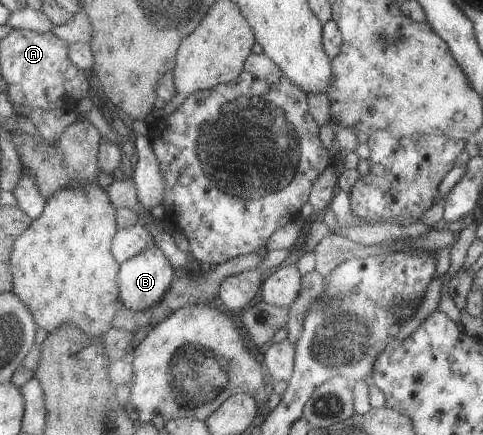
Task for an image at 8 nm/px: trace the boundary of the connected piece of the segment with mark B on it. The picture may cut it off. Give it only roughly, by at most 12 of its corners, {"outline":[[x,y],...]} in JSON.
{"outline":[[158,245],[121,264],[119,299],[158,306],[176,269]]}

